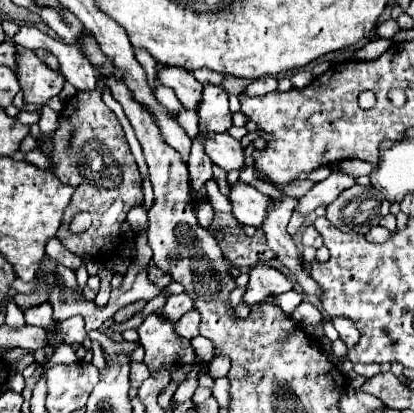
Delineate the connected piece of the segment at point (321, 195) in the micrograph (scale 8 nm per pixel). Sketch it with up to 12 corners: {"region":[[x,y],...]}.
{"region":[[331,172],[297,204],[301,214],[331,204],[355,184],[345,172]]}

